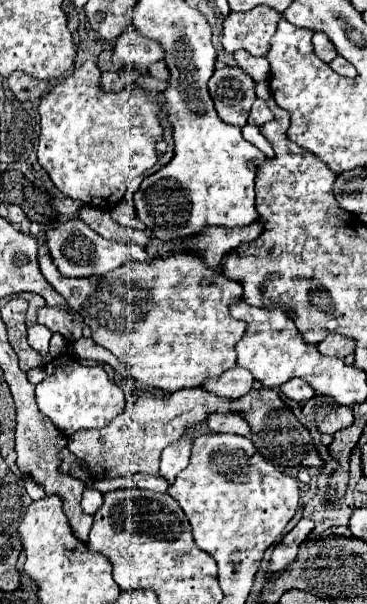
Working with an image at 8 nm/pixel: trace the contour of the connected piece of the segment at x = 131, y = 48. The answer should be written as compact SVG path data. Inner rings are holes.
M130 25L116 43L114 63L118 65L140 65L148 67L154 61L164 59L162 45L154 43L152 39L146 39L138 31L134 31L134 25Z

